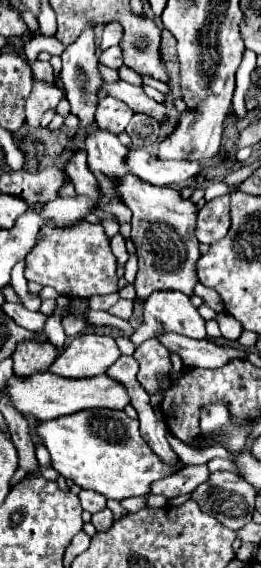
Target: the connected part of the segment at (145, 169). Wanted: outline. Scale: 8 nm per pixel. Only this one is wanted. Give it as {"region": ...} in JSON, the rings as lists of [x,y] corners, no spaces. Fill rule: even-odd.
{"region":[[[129,148],[125,156],[125,166],[139,178],[145,178],[157,186],[173,186],[183,184],[187,178],[199,174],[205,164],[189,162],[189,160],[159,160],[147,148]]]}

